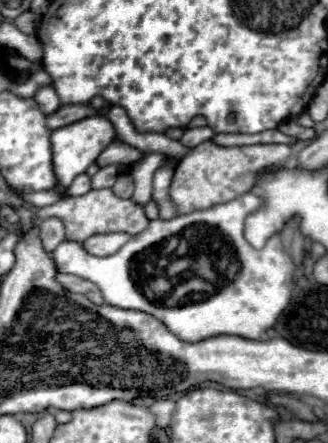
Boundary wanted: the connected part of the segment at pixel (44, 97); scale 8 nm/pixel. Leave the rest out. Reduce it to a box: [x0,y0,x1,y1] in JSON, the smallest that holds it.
[35,86,61,112]

